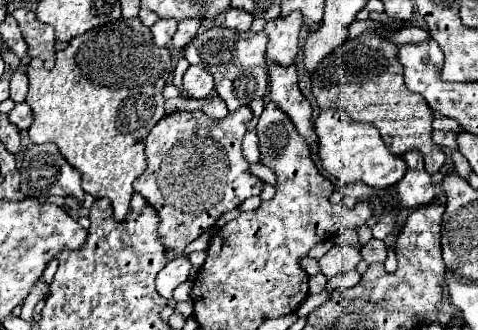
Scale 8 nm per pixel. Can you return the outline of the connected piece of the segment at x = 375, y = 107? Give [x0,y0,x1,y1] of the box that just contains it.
[312,32,446,174]

